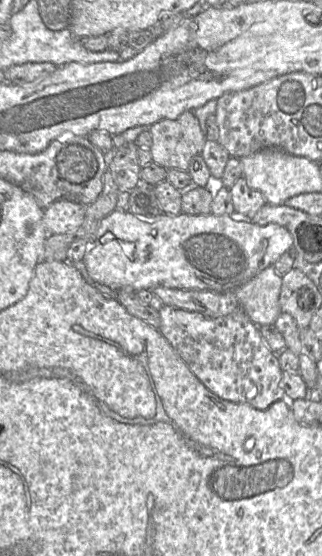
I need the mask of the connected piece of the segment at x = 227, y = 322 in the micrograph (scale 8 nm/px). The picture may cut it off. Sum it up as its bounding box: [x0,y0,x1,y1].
[158,305,285,410]

